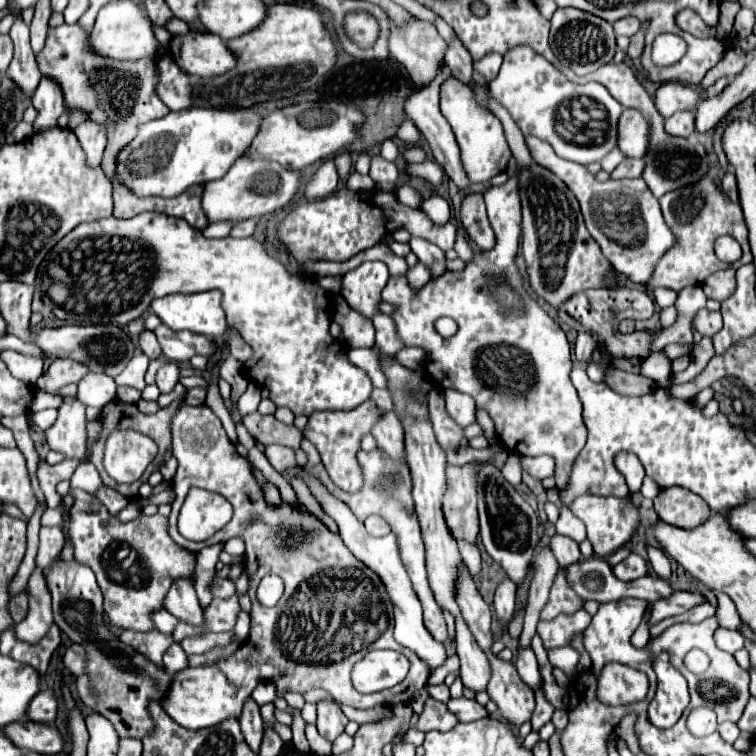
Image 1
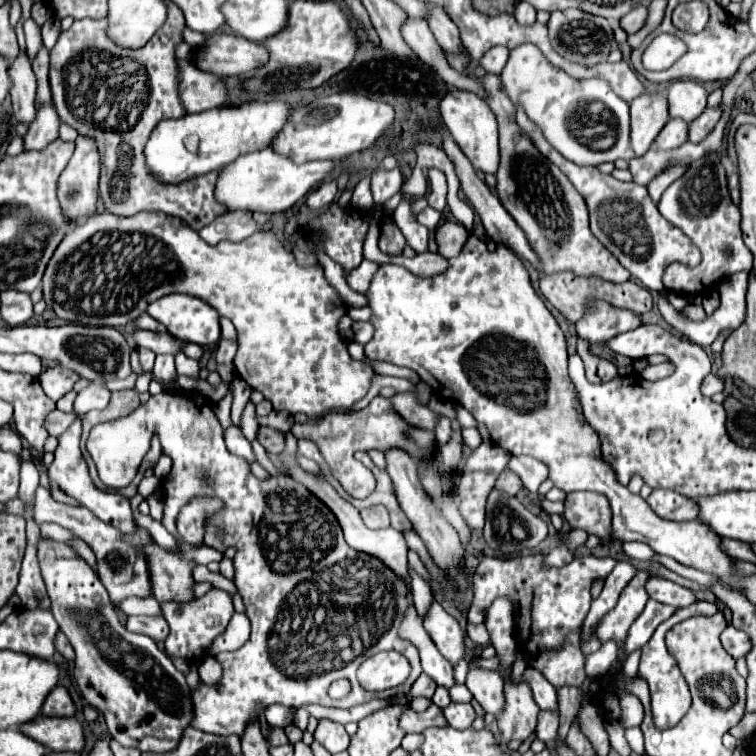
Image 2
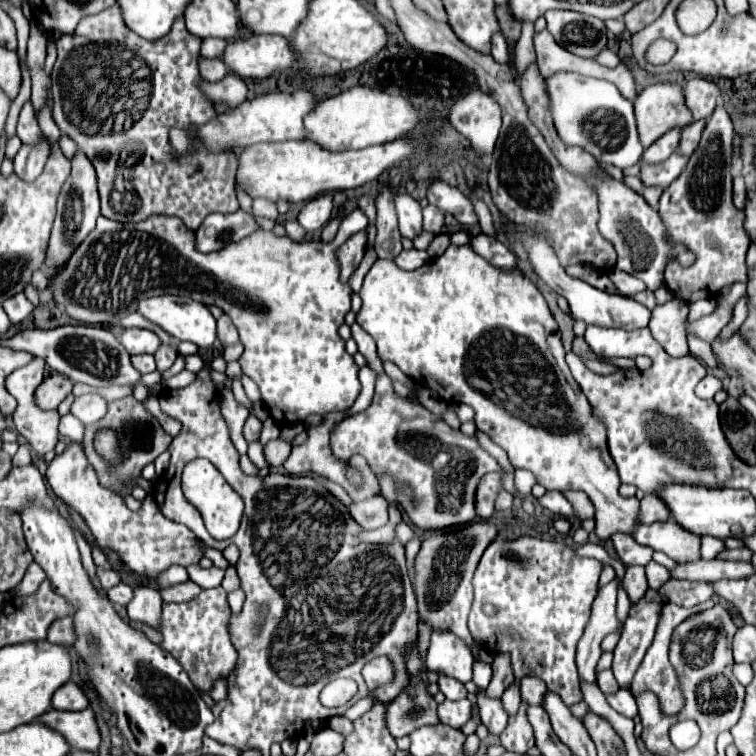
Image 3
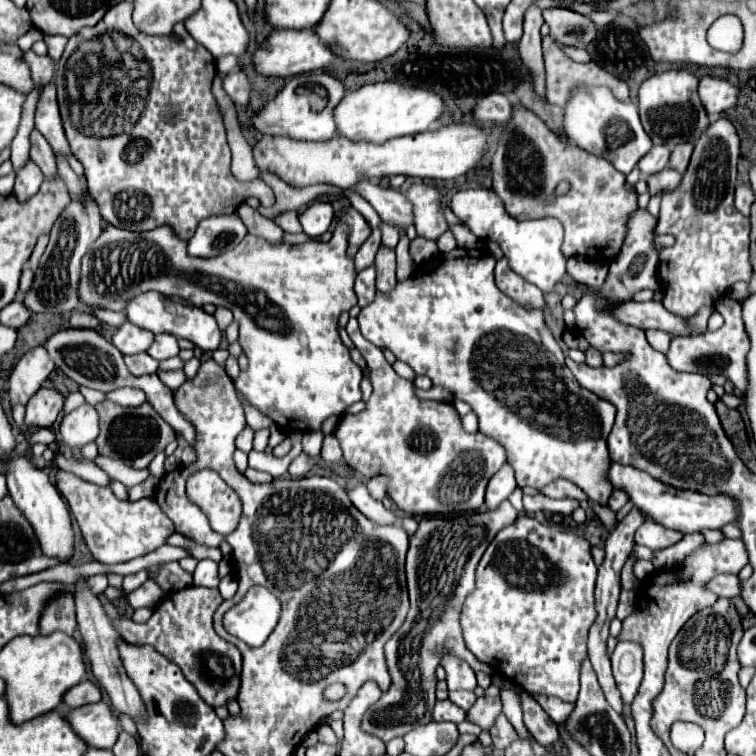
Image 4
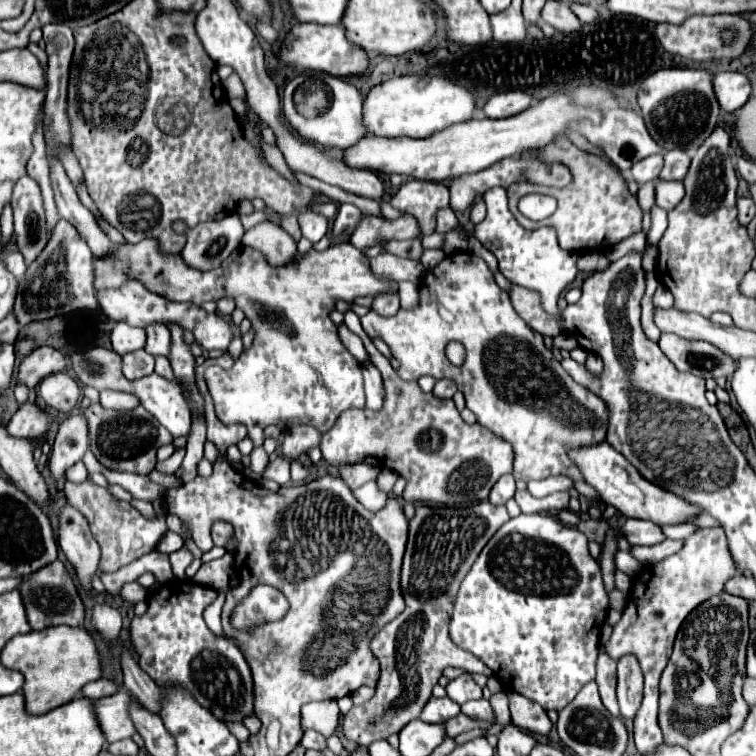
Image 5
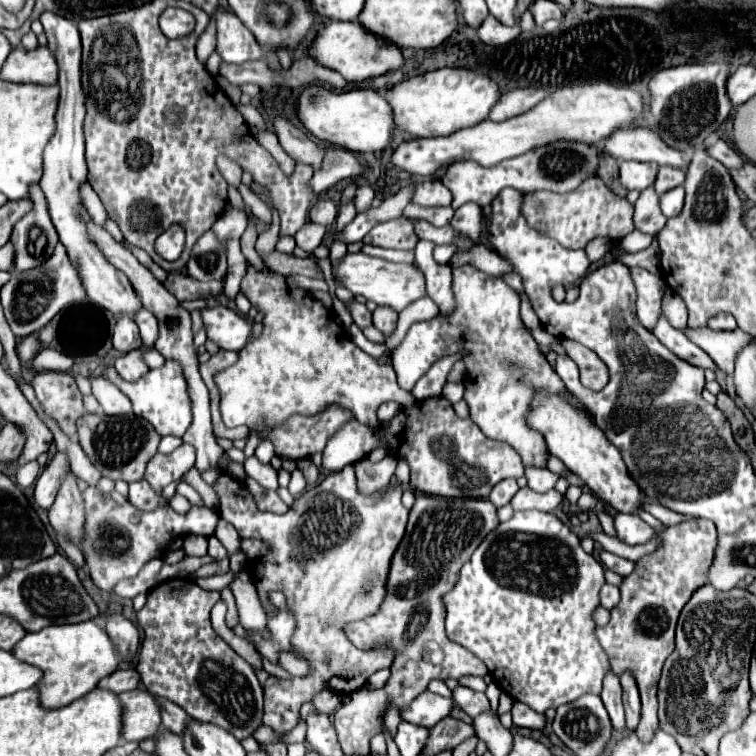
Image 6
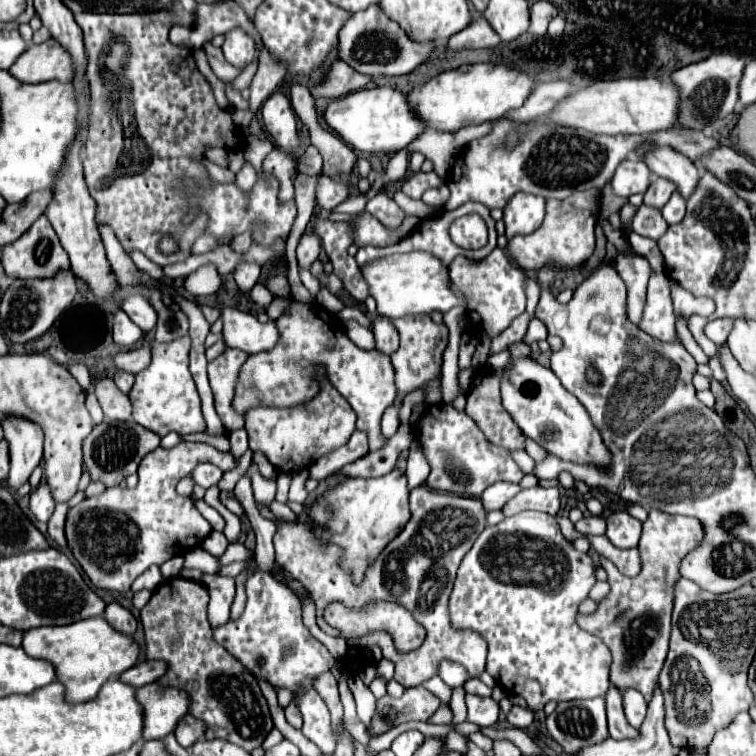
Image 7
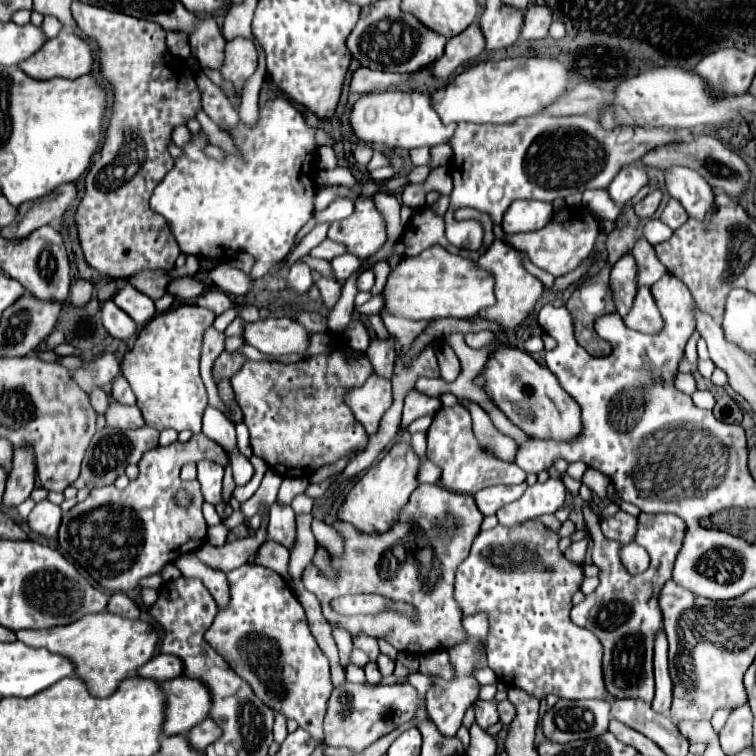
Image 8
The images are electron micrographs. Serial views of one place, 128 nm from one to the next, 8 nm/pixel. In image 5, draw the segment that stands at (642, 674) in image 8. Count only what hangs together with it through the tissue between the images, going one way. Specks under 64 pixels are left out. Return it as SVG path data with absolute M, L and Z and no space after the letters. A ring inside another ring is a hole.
M698 528L684 540L684 546L654 566L646 566L634 580L628 594L628 606L614 624L612 636L602 644L608 656L632 654L644 672L644 700L634 718L634 742L640 754L654 750L662 742L658 726L658 682L672 654L672 644L684 618L706 598L724 590L726 580L736 574L722 528Z

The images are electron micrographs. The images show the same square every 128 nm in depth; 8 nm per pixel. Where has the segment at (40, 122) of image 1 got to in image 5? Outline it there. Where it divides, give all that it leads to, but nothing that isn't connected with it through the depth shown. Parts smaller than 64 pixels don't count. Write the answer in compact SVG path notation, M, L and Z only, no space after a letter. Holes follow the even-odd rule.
M20 178L12 194L14 210L14 240L26 264L32 264L46 248L50 232L44 216L44 202L36 180Z

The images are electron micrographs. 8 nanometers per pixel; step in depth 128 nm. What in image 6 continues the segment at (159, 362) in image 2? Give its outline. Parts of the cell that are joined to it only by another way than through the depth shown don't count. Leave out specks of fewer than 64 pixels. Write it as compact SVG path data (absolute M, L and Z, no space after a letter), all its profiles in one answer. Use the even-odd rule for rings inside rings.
M140 308L140 310L134 312L132 316L134 316L132 320L134 320L134 322L138 324L138 328L140 328L144 346L146 346L146 348L154 346L154 342L156 342L156 338L158 338L158 322L156 322L154 314L152 314L150 310L146 310L146 308Z

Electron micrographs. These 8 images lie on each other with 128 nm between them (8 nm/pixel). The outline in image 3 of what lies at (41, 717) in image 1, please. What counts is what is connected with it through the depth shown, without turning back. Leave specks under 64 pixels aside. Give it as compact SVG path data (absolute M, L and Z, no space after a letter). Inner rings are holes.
M66 682L66 686L58 688L52 698L52 708L58 710L84 710L90 706L84 690L76 682Z

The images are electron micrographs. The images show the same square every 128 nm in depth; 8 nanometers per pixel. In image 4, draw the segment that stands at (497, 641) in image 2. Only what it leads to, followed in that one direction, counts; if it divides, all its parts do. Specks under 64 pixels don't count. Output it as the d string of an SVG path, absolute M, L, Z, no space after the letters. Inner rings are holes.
M494 684L486 690L482 698L468 710L466 720L472 724L478 724L482 730L490 730L496 722L496 718L502 714L502 700L500 700L500 688Z

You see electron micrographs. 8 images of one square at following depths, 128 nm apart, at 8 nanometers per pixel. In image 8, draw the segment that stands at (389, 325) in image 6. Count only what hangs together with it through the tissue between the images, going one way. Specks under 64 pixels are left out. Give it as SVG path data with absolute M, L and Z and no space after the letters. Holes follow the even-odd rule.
M374 338L366 350L366 356L370 358L374 372L386 380L392 378L394 374L394 360L396 360L396 350L394 350L394 338L390 340L378 340Z

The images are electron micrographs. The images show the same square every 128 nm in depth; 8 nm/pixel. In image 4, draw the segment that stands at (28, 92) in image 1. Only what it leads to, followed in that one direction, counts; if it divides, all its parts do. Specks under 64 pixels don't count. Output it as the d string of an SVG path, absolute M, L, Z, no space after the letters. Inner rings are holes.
M32 130L30 142L32 142L30 158L40 166L44 178L56 180L58 178L58 168L56 168L56 156L54 156L50 144L44 140L44 136L38 130Z

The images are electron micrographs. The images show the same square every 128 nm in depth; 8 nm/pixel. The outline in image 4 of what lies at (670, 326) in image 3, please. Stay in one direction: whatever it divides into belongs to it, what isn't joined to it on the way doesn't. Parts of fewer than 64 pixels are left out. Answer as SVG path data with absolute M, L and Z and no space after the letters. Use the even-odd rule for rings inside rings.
M646 332L646 338L648 338L650 346L660 352L666 352L670 346L670 334L666 334L666 332Z

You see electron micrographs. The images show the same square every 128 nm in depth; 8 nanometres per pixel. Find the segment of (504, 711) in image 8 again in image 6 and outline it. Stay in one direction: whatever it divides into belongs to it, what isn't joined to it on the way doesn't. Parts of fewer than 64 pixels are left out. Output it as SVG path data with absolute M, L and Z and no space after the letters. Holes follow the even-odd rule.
M514 702L512 718L514 718L514 726L522 726L522 728L530 728L530 730L542 730L544 724L546 724L544 714L538 714L538 712L530 710L522 702Z

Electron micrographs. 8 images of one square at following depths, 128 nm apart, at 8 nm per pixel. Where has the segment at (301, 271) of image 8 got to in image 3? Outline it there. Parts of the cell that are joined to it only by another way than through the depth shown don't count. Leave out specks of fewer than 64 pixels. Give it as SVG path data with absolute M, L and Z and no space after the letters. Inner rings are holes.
M324 194L324 196L318 196L316 200L310 200L298 214L298 222L300 226L308 232L308 234L314 234L314 232L320 232L328 222L330 222L330 216L332 216L332 194Z

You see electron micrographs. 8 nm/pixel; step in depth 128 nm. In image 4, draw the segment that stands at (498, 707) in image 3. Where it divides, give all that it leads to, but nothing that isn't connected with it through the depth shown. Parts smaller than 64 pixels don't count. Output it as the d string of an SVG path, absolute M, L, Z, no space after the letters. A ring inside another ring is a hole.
M504 714L498 716L498 724L494 728L490 728L490 734L494 740L494 748L498 748L498 750L506 750L512 742L518 740L514 726L508 722L508 718Z

